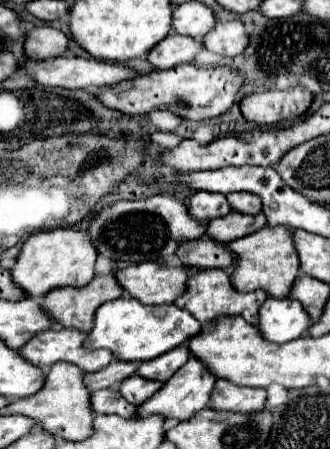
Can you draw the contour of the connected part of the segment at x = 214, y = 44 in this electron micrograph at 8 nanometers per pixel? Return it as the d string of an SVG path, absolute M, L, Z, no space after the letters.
M238 20L218 22L202 42L210 52L216 52L220 56L236 56L242 54L248 46L248 34L244 30L244 24Z

